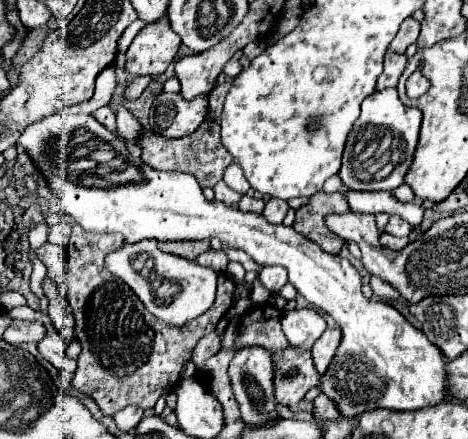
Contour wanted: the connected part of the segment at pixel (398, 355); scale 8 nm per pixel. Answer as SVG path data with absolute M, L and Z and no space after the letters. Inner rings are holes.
M46 116L24 128L18 146L22 146L28 156L48 156L48 160L54 156L54 160L74 164L76 180L72 174L66 174L62 180L50 180L50 188L64 204L64 214L70 214L88 232L120 232L130 244L144 238L156 238L160 242L218 238L222 244L228 244L228 248L244 250L258 264L284 266L288 270L288 282L298 294L302 294L310 306L330 314L342 330L338 356L334 356L322 378L322 392L338 404L340 412L362 414L374 408L422 410L452 400L442 350L392 304L366 300L360 292L360 274L348 258L324 252L292 226L270 224L262 214L242 212L224 202L206 200L192 174L150 168L140 156L132 156L94 116Z

